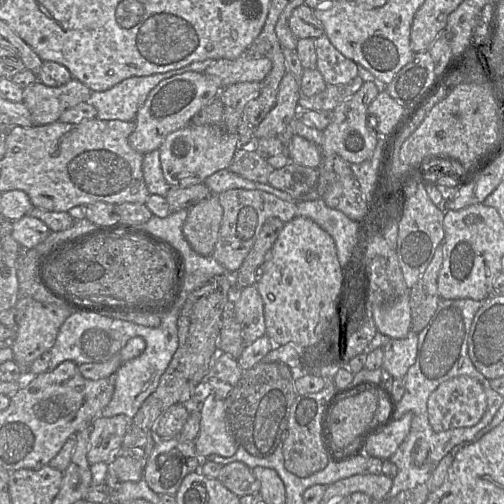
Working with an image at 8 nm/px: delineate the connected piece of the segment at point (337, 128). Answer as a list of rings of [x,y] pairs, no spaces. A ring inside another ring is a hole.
[[[364,82],[361,88],[349,99],[334,108],[332,122],[323,130],[323,144],[318,146],[322,156],[337,155],[349,164],[362,163],[371,158],[378,143],[378,134],[367,125],[368,106],[384,86]]]

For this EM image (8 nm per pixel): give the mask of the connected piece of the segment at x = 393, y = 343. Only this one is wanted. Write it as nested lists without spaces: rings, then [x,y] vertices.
[[[410,330],[403,339],[391,339],[383,347],[382,368],[392,379],[403,379],[416,362],[418,334]]]

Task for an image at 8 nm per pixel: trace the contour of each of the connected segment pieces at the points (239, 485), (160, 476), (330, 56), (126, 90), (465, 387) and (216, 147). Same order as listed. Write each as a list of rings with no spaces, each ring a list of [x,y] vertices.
[[[242,462],[223,466],[217,479],[238,497],[260,492],[260,483],[252,474],[252,469]]]
[[[158,439],[143,470],[143,478],[157,494],[176,495],[183,478],[199,466],[194,441]]]
[[[323,34],[314,41],[317,65],[327,85],[346,84],[358,76],[357,64],[342,55]]]
[[[216,60],[193,62],[180,69],[148,76],[127,78],[105,91],[92,91],[88,100],[97,110],[99,120],[134,121],[138,110],[146,101],[150,91],[161,81],[189,71],[204,72]]]
[[[469,376],[440,384],[427,401],[428,419],[435,432],[476,425],[487,409],[483,386]]]
[[[188,124],[167,135],[158,150],[164,178],[170,188],[203,183],[213,173],[228,169],[239,147],[237,132],[229,133],[220,126]]]

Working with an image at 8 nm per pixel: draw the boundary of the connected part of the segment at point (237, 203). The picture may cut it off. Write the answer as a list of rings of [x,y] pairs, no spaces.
[[[229,189],[218,194],[223,209],[212,257],[228,273],[236,273],[255,243],[263,224],[270,218],[287,223],[296,216],[296,201],[285,201],[263,190]]]

